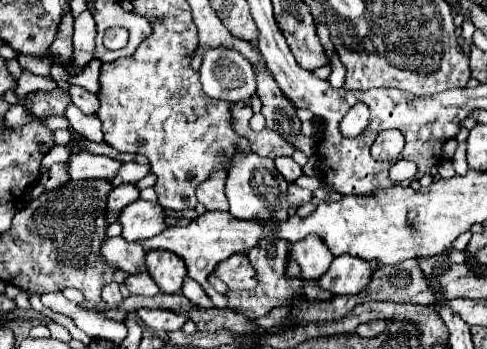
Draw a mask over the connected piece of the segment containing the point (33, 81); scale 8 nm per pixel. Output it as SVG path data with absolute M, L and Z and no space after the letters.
M23 69L21 77L19 77L19 87L17 87L17 95L25 95L27 89L51 89L51 77L43 77L43 75L35 75L27 69Z

